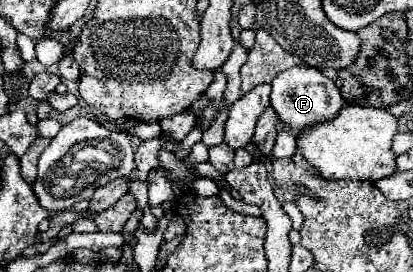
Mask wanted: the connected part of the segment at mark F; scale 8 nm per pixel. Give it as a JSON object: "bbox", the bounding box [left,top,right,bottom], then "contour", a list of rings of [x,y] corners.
{"bbox":[271,65,345,133],"contour":[[[299,65],[279,73],[271,85],[273,85],[271,107],[275,109],[277,117],[289,127],[289,131],[295,131],[295,133],[309,129],[317,123],[323,123],[327,119],[333,119],[345,105],[335,83],[329,77],[325,77],[319,69],[309,65]]]}

